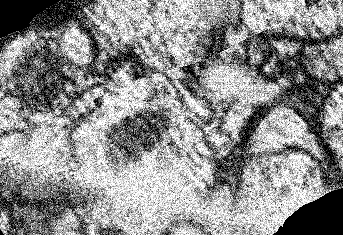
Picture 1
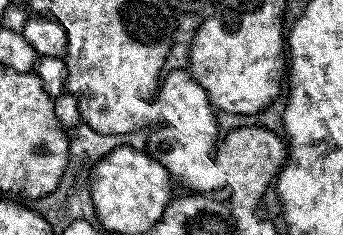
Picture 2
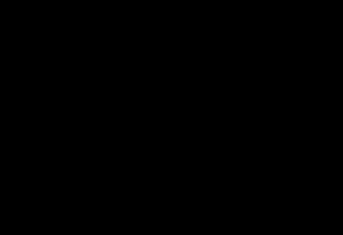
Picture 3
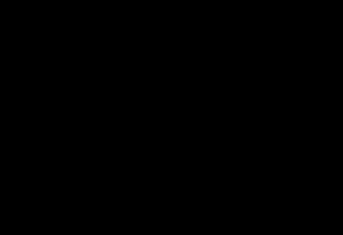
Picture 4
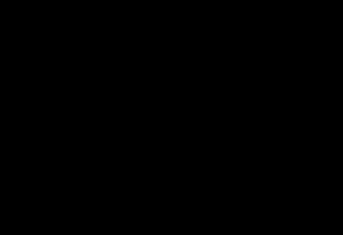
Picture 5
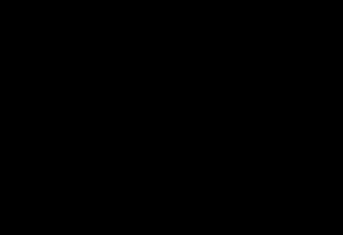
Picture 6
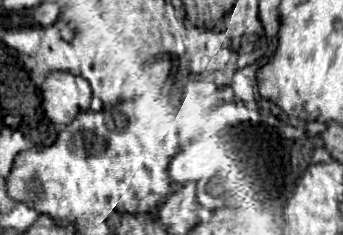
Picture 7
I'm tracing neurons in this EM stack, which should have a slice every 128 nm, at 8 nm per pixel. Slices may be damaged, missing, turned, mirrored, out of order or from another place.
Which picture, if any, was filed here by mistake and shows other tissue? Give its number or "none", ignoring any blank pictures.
2

